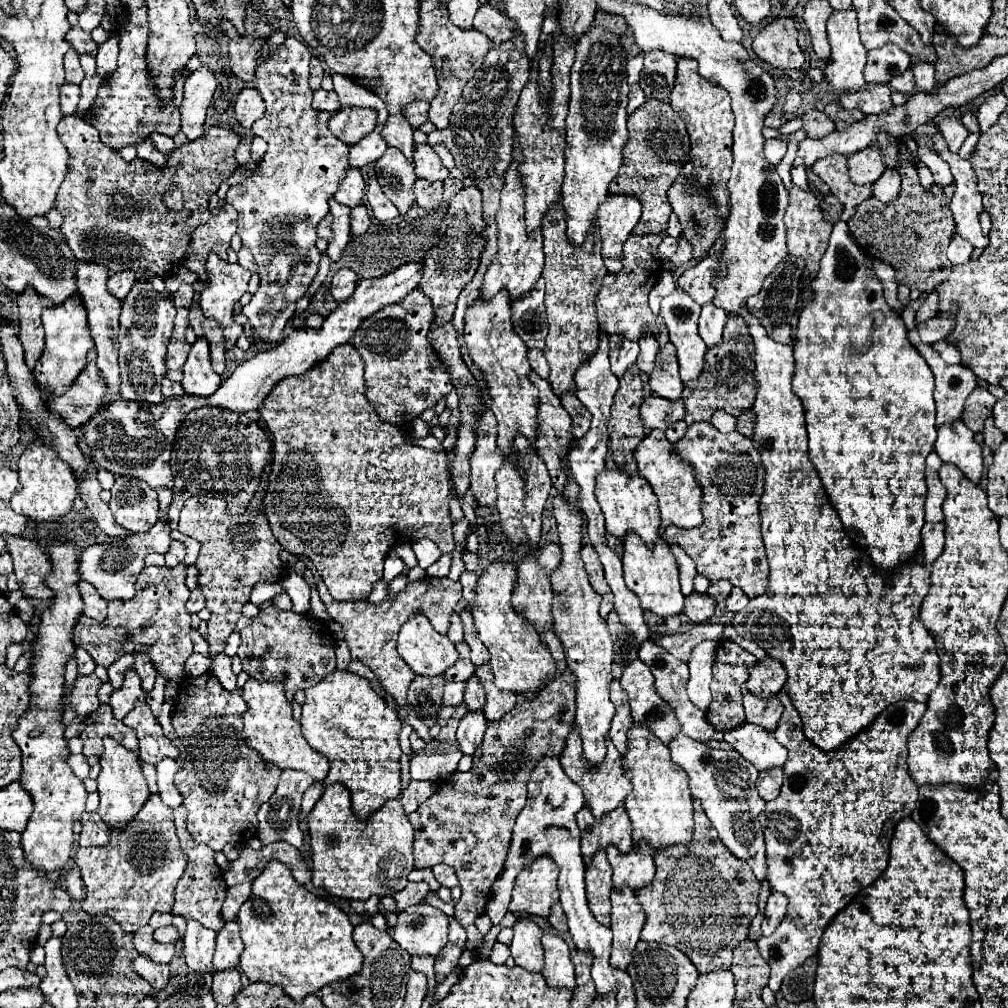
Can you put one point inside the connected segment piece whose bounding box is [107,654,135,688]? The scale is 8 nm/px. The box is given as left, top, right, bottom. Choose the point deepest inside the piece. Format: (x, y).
(117, 672)

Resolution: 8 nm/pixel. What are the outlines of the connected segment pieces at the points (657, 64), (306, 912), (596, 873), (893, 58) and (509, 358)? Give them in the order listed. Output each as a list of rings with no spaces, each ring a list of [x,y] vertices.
[[[645,52],[645,64],[641,70],[641,88],[649,98],[669,102],[669,92],[675,82],[677,58],[667,52]]]
[[[271,860],[251,886],[251,898],[241,906],[237,918],[245,944],[239,968],[251,982],[279,984],[295,1002],[301,1002],[307,994],[361,970],[363,954],[353,942],[347,914],[297,884],[283,862]]]
[[[595,852],[591,864],[585,868],[585,890],[589,910],[605,926],[609,926],[611,922],[611,900],[609,900],[611,888],[613,880],[607,856],[605,852]]]
[[[885,44],[883,48],[875,48],[867,52],[865,66],[865,82],[867,84],[889,84],[891,78],[903,74],[911,64],[907,52],[899,46]]]
[[[499,292],[491,300],[477,298],[465,314],[465,326],[463,326],[463,338],[465,346],[469,350],[469,358],[473,364],[483,372],[483,378],[489,386],[489,396],[493,400],[491,410],[497,418],[497,446],[505,454],[505,458],[511,464],[517,464],[517,458],[511,452],[513,438],[517,434],[523,434],[531,444],[535,444],[537,436],[537,390],[529,382],[527,374],[531,372],[531,366],[527,362],[527,346],[517,336],[511,324],[511,298],[507,292]]]

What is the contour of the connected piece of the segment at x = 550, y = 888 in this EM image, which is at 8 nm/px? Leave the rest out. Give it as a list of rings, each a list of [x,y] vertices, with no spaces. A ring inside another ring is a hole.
[[[539,856],[517,876],[509,912],[523,912],[547,918],[551,904],[559,902],[559,866],[549,856]]]

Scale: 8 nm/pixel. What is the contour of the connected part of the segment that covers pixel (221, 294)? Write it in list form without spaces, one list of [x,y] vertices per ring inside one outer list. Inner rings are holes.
[[[211,252],[209,260],[207,260],[207,272],[211,274],[211,278],[209,278],[207,288],[205,288],[205,290],[201,292],[201,296],[199,296],[199,306],[201,306],[201,310],[203,310],[203,314],[205,314],[207,318],[213,318],[213,320],[219,322],[219,326],[221,326],[221,330],[223,330],[223,338],[225,338],[225,350],[229,352],[229,350],[235,346],[239,334],[243,332],[243,326],[235,322],[233,306],[235,306],[235,304],[239,302],[239,298],[247,292],[247,284],[249,284],[251,272],[245,270],[245,268],[241,268],[239,264],[223,262],[215,252]]]

